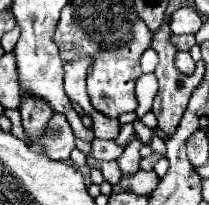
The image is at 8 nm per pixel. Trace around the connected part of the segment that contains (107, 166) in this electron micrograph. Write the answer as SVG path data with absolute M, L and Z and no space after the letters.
M90 155L87 156L87 165L89 168L98 168L106 181L110 184L118 184L120 181L120 169L117 160L98 162Z

